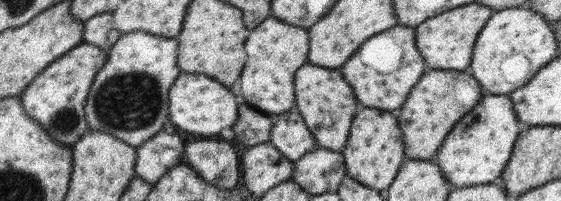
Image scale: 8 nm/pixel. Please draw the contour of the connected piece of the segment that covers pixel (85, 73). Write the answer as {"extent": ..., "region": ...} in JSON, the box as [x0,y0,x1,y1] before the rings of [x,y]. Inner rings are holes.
{"extent":[20,42,109,145],"region":[[[89,42],[79,43],[47,64],[31,83],[22,91],[20,103],[28,117],[39,122],[50,136],[64,145],[74,144],[83,134],[89,131],[84,107],[95,74],[107,61],[109,51],[101,50]]]}

